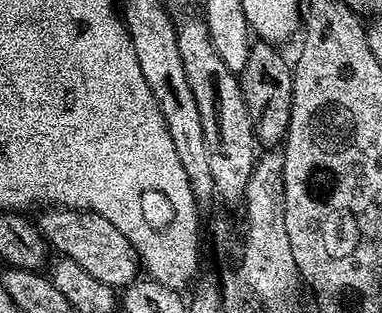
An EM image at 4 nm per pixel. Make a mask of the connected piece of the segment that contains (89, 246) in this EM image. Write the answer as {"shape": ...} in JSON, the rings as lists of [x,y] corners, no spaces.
{"shape":[[[53,206],[44,209],[38,218],[40,232],[44,235],[49,248],[57,256],[78,261],[90,277],[98,277],[98,281],[106,281],[106,285],[123,289],[138,277],[138,251],[132,246],[127,235],[122,233],[120,227],[110,225],[106,217],[93,211],[74,211],[67,207]]]}

